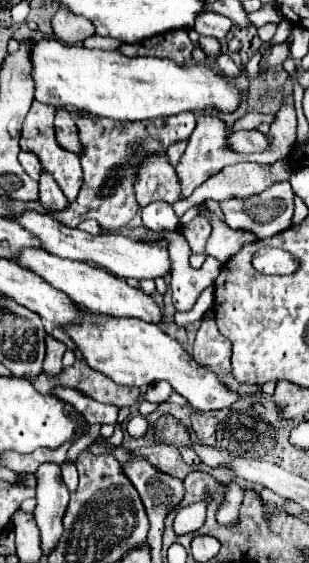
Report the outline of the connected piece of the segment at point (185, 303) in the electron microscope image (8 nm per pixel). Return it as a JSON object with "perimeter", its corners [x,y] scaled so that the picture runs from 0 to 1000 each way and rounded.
{"perimeter":[[[521,409],[521,423],[547,430],[547,455],[553,455],[553,517],[566,549],[583,554],[612,552],[631,540],[638,526],[657,512],[683,508],[702,483],[715,483],[715,469],[686,455],[673,455],[673,472],[644,480],[618,476],[612,455],[618,440],[599,419],[579,409]]]}

